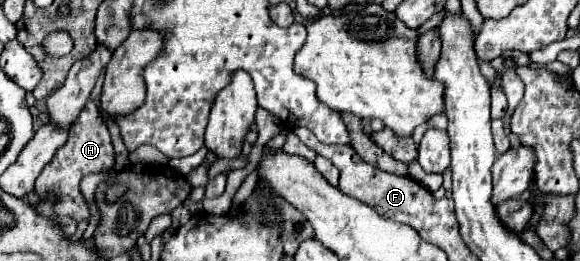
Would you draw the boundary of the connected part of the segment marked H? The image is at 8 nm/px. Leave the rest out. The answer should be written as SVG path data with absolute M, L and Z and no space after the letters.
M89 100L87 106L81 110L79 118L73 122L73 126L69 130L67 144L57 150L53 160L39 174L39 178L35 182L35 190L39 190L39 194L43 198L53 198L53 210L59 216L71 216L75 222L85 222L85 220L89 222L91 212L89 212L87 200L83 198L83 194L79 190L79 182L87 174L113 168L113 156L115 154L113 154L109 130L101 122L101 116L99 116L99 110L95 108L95 102Z

